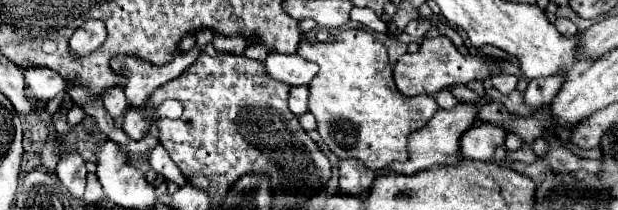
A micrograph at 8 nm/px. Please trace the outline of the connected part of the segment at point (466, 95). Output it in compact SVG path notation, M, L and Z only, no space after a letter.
M455 85L451 87L451 93L455 95L457 101L469 101L469 103L479 103L479 95L475 91L471 91L467 85Z

